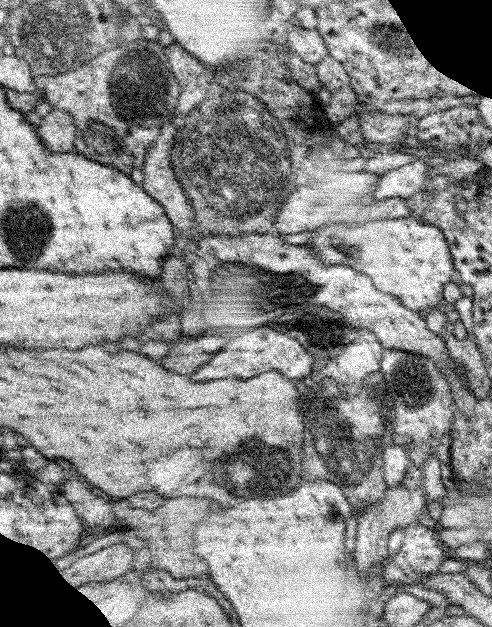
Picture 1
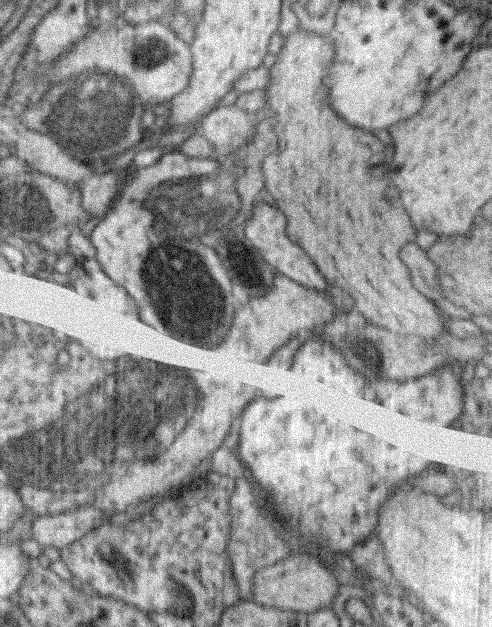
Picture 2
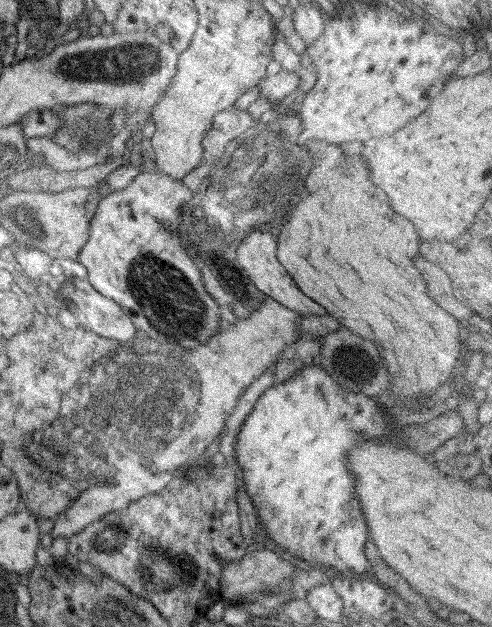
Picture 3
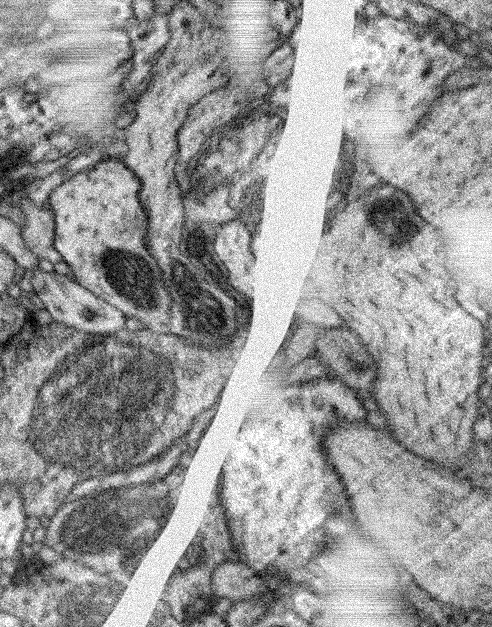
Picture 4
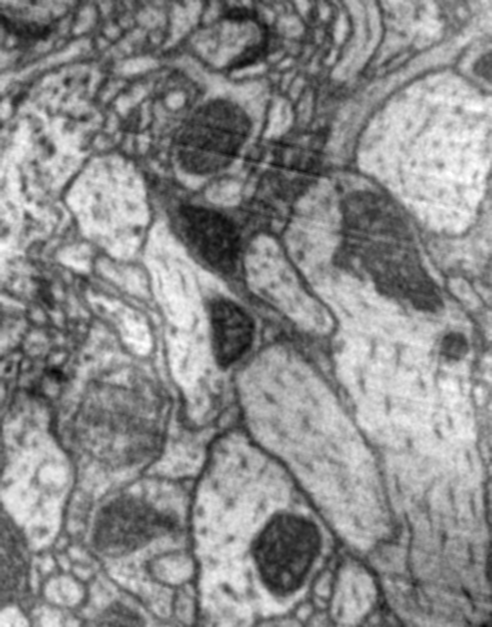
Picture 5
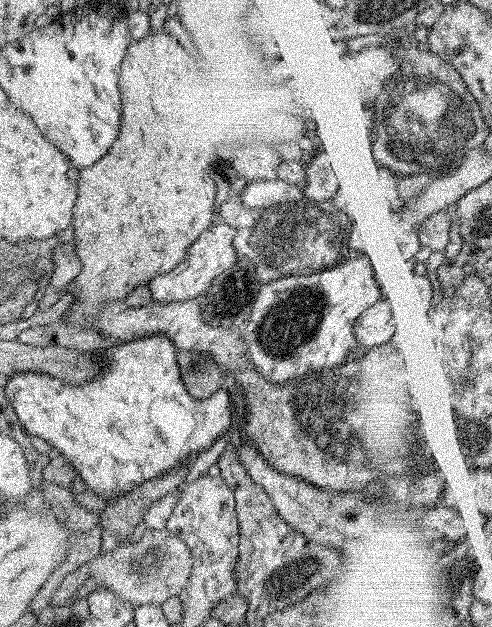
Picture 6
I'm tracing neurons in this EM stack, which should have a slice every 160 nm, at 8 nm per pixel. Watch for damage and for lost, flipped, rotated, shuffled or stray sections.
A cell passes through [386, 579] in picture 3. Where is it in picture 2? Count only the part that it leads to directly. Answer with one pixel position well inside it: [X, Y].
[369, 555]

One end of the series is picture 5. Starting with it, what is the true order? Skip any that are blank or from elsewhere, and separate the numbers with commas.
5, 1, 4, 3, 2, 6

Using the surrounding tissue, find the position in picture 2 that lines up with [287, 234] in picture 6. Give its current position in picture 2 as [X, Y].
[198, 205]

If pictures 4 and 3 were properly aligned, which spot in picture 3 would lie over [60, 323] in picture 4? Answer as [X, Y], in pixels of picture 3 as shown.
[83, 330]

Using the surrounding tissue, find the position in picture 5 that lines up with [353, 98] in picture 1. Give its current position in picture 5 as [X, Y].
[8, 345]

